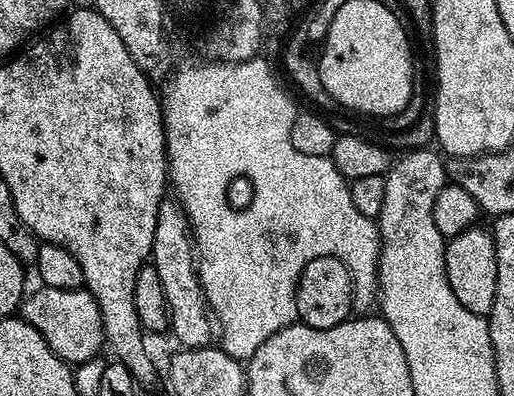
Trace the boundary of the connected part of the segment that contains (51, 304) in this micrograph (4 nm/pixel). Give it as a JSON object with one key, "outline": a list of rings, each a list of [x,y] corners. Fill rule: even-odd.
{"outline":[[[37,287],[37,292],[29,291],[25,295],[19,309],[19,319],[24,320],[42,338],[46,338],[46,346],[58,354],[65,364],[75,366],[87,360],[97,359],[101,355],[100,347],[105,347],[102,310],[98,310],[98,302],[87,288],[74,290],[54,290],[53,288]]]}

